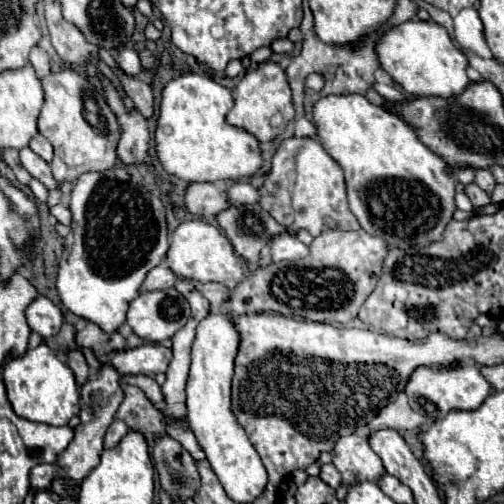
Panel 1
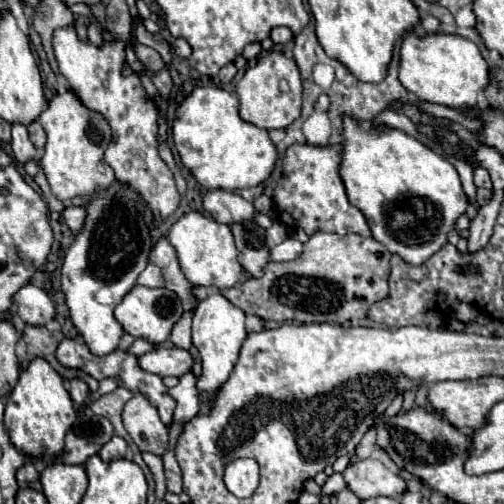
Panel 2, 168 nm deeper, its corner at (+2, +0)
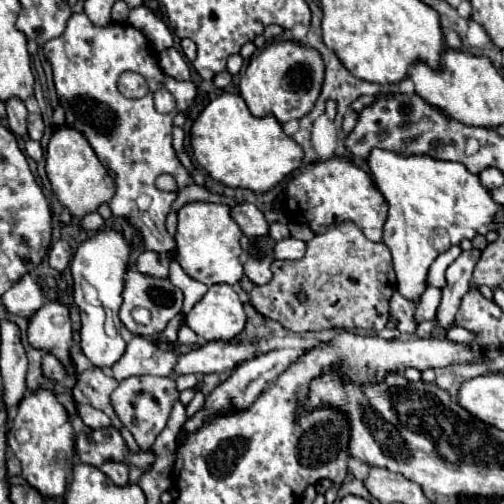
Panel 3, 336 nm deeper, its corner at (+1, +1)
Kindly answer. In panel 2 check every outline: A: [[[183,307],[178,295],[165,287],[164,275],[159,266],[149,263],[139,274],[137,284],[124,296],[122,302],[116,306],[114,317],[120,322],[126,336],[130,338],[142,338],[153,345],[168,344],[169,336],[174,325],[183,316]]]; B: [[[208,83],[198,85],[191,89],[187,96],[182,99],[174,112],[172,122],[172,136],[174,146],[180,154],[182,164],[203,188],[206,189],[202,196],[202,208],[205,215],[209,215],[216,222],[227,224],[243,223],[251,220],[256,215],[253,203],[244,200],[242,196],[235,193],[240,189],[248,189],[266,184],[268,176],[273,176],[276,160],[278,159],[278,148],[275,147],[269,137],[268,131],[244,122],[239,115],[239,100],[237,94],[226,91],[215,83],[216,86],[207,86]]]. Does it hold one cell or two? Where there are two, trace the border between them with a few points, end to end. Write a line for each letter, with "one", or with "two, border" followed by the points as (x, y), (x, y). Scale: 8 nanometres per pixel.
A: two, border (137, 284), (148, 287), (165, 287)
B: two, border (206, 189), (223, 188), (235, 191)

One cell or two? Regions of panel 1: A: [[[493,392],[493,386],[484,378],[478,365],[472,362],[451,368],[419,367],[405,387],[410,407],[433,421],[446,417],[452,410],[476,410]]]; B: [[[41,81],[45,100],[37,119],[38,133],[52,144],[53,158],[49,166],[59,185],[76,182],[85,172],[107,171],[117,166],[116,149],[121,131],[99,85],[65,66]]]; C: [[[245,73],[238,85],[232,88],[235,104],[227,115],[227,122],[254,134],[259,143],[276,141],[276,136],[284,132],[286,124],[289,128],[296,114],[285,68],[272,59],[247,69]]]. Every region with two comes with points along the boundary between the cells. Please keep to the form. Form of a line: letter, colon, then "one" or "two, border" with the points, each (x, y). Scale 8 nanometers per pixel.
A: one
B: one
C: one

